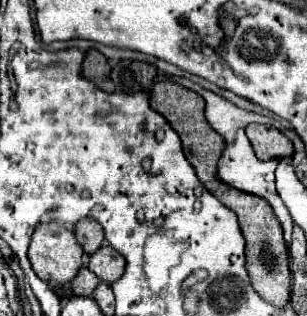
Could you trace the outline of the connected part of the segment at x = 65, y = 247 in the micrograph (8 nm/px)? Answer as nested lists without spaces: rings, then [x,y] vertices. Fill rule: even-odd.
[[[48,221],[48,223],[40,223],[32,235],[30,247],[28,247],[28,259],[32,263],[34,273],[46,281],[46,283],[70,283],[78,269],[82,267],[82,259],[84,259],[84,251],[78,245],[72,229],[64,227],[64,223],[60,221]]]

